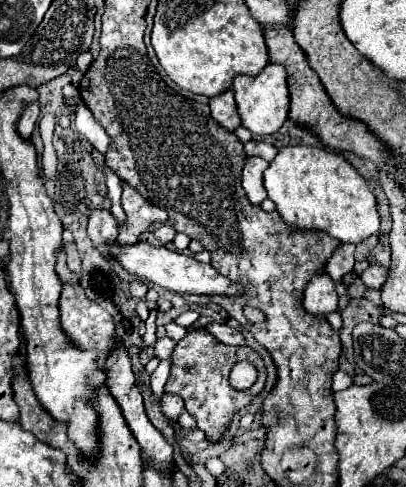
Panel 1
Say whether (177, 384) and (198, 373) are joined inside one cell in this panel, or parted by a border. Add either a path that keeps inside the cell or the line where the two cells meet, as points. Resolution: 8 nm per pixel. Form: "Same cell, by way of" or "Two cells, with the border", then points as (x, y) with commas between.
Same cell, by way of (187, 378)

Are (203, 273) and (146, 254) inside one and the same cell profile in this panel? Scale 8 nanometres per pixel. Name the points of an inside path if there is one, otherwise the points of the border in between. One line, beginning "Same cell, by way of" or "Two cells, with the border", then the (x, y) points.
Same cell, by way of (194, 278), (172, 282)

